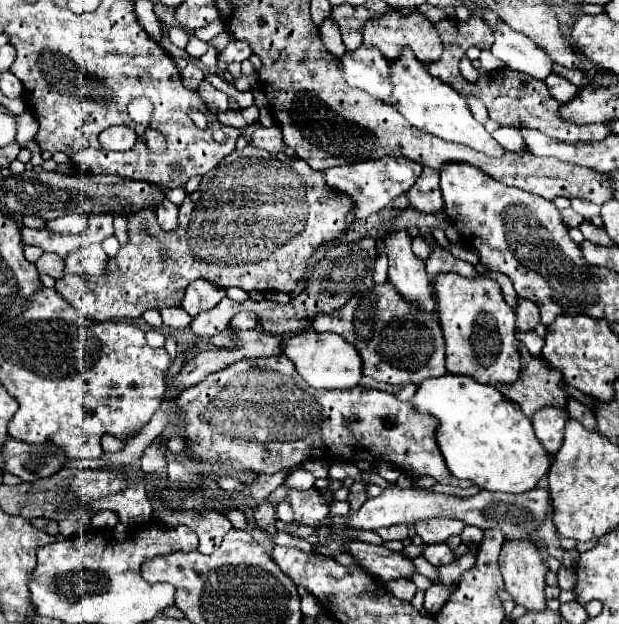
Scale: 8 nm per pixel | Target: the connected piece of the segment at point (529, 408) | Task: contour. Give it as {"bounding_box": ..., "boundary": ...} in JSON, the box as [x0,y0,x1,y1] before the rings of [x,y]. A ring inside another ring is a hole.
{"bounding_box":[499,344,567,418],"boundary":[[[519,344],[519,360],[523,364],[519,378],[513,384],[499,386],[503,396],[517,402],[529,418],[547,404],[563,406],[567,394],[561,390],[561,372],[549,367],[541,357],[534,357],[534,361],[529,362],[531,356],[525,344]]]}

